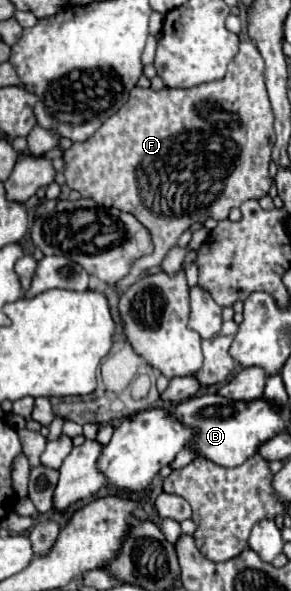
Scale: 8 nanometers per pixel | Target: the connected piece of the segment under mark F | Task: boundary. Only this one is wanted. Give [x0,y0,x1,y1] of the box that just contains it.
[63,42,275,276]

